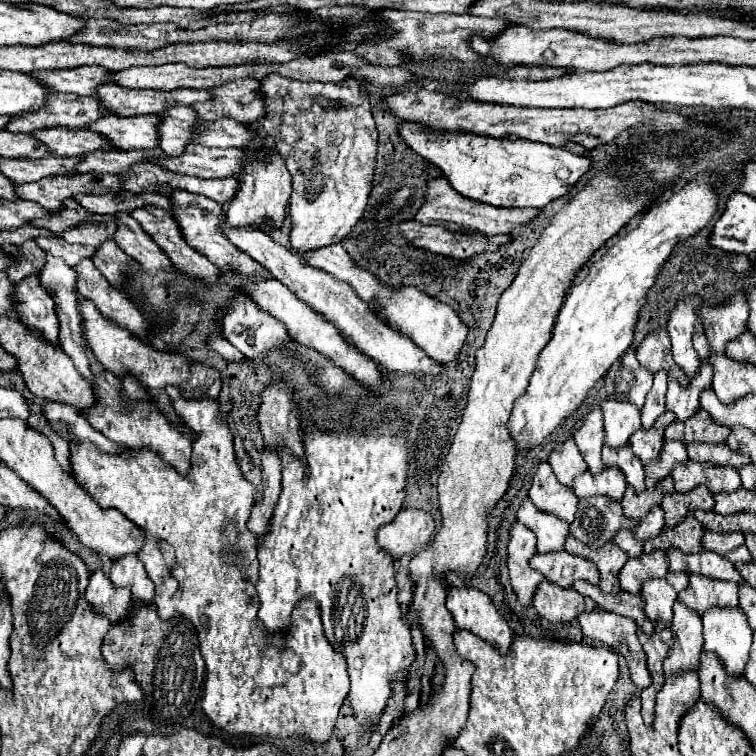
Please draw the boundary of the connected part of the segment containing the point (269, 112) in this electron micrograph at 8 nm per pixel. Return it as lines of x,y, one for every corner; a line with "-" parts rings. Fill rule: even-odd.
267,74
261,78
261,92
265,94
265,120
263,128
269,136
275,138
275,148
283,154
287,170
293,176
291,192
291,246
293,248
321,248
341,242
351,228
359,222
365,212
367,198
373,184
375,156
377,156
377,128
371,116
369,98
363,96
361,84
357,78
349,76
343,82
299,82
283,78
279,74
-
315,98
327,98
335,102
331,110
315,104

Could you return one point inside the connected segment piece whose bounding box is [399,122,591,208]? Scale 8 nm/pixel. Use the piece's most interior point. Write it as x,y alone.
518,173

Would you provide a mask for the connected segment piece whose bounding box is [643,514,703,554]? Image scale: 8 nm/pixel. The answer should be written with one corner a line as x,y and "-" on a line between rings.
687,514
683,522
679,522
675,528
663,528
659,536
649,538
643,544
643,550
651,552
651,550
679,548
681,552
695,554
697,550
701,550
701,538
703,538
703,526
695,520
693,514

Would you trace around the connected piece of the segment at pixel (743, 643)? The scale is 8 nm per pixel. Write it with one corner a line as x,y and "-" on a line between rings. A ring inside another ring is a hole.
715,606
715,610
707,610
707,614
703,614
703,648
707,652
715,652
733,676
743,674
749,658
751,634
753,630
739,606
735,606
735,610

